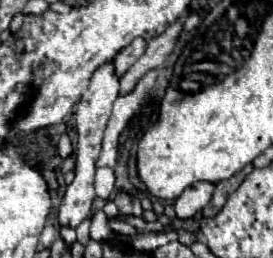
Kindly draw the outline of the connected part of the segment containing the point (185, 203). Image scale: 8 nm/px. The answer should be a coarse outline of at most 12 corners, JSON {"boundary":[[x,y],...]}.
{"boundary":[[198,182],[176,200],[176,216],[188,220],[212,196],[212,184]]}

